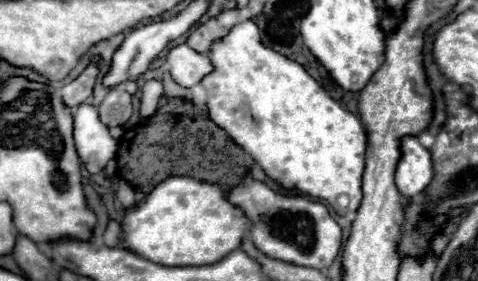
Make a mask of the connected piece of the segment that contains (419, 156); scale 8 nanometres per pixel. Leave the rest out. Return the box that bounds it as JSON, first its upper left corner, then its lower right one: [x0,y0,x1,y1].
[396,137,434,199]

